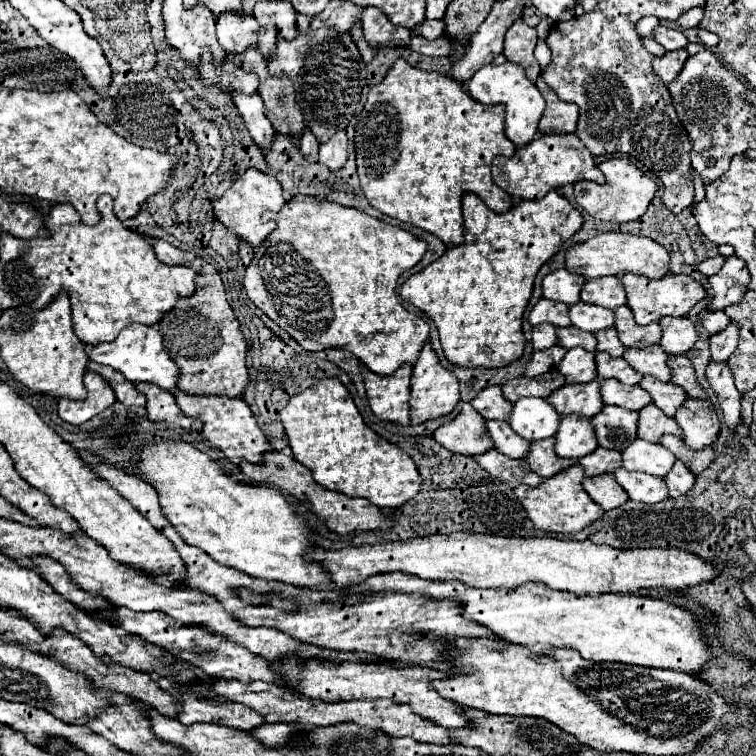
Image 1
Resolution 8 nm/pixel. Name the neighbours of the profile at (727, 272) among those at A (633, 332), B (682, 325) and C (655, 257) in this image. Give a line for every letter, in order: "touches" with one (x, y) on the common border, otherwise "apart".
A: apart
B: apart
C: apart

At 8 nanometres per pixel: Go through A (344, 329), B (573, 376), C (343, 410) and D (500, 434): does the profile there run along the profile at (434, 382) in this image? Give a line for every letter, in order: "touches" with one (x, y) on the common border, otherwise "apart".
A: touches (419, 352)
B: apart
C: apart
D: apart

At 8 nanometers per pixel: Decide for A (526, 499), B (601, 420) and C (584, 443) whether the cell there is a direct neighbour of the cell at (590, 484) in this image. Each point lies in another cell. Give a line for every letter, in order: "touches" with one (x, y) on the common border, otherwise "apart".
A: touches (590, 496)
B: apart
C: apart

